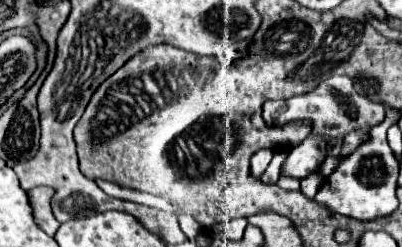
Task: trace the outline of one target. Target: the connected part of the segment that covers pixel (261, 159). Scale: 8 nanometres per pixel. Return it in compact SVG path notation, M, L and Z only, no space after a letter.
M264 148L264 150L258 150L258 152L252 156L252 174L254 174L254 176L262 176L262 174L264 174L264 170L268 168L268 164L270 164L270 160L272 160L272 154L274 154L274 150Z

